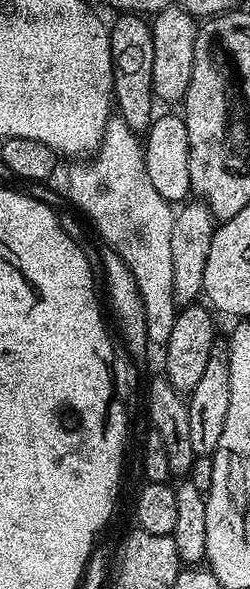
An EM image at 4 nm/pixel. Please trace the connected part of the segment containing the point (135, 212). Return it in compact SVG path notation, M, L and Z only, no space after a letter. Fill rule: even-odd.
M113 117L107 122L103 140L99 150L95 152L88 167L79 167L71 175L71 199L91 218L93 226L99 230L106 246L119 255L121 261L129 267L140 291L144 303L145 329L148 331L148 344L165 345L169 341L169 333L173 333L173 321L177 314L177 304L173 293L173 221L175 211L172 204L153 189L153 181L149 181L149 173L145 169L143 149L145 143L133 129L125 125L125 121Z

